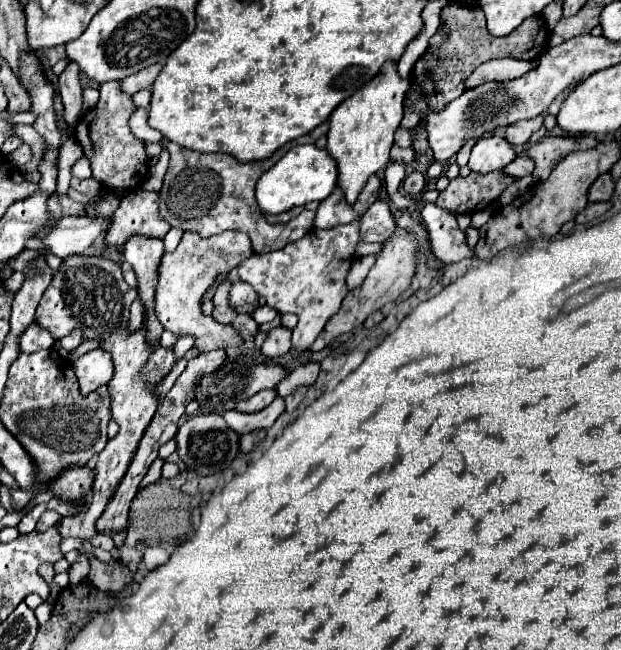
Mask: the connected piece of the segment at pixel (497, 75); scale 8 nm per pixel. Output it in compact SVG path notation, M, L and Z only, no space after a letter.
M493 59L483 65L479 65L471 77L465 81L467 89L473 89L477 85L483 85L487 81L511 81L517 77L523 77L531 69L537 67L537 59L533 61L517 61L517 59Z

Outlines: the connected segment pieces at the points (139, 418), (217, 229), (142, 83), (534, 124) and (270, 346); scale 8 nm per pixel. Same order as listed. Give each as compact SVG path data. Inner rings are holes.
M69 255L67 259L63 259L61 267L53 273L53 279L51 279L49 287L45 289L45 295L41 297L41 303L37 307L37 315L35 315L37 323L41 323L45 329L49 329L55 339L65 337L75 329L79 329L83 333L85 341L103 339L101 347L107 349L113 355L113 369L115 369L111 381L107 383L107 387L109 387L109 395L111 395L113 419L119 423L119 433L111 441L107 441L105 449L99 453L99 459L97 459L97 465L95 465L95 479L93 479L93 487L91 487L91 505L89 505L89 509L85 513L59 519L55 523L57 531L61 535L65 535L65 537L91 539L95 535L95 519L99 519L99 515L107 507L109 499L117 491L117 487L119 487L119 483L121 483L121 479L123 479L123 475L125 475L125 471L127 471L127 467L129 467L129 463L133 459L133 453L137 449L141 433L145 431L145 427L149 425L149 421L153 419L153 415L157 411L159 397L155 395L155 385L161 383L177 363L173 347L163 347L159 343L155 347L151 347L147 343L147 329L145 327L141 327L137 331L129 329L129 307L131 307L133 301L135 301L135 291L125 285L119 263L113 263L111 259L105 259L105 257L99 257L99 255Z
M167 139L159 141L163 149L169 151L171 163L163 181L163 189L159 191L161 195L161 205L159 213L165 217L173 227L181 227L183 231L197 231L201 237L211 237L219 235L227 229L235 229L241 233L247 233L253 251L255 253L265 253L273 249L281 249L289 241L301 239L309 229L313 229L313 219L315 211L303 211L303 215L297 215L289 223L267 223L263 213L259 211L259 205L255 201L255 185L259 177L269 171L285 153L287 145L277 149L273 157L265 161L253 161L253 163L239 163L227 153L199 153L199 151L189 151L183 149L177 143L171 143Z
M151 65L147 69L143 69L143 71L127 77L127 79L123 79L121 81L121 91L127 93L127 95L133 95L133 93L137 93L141 89L151 87L151 83L155 81L155 77L157 77L159 71L161 71L161 65Z
M543 115L535 117L535 119L525 119L525 121L517 121L513 125L507 127L505 131L505 139L511 143L511 145L525 145L531 137L533 131L537 131L539 127L543 125Z
M279 325L267 333L267 339L261 347L261 353L267 359L277 359L277 357L285 355L289 349L291 349L291 329Z

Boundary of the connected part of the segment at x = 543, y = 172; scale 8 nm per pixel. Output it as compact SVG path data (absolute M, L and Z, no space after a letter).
M579 135L579 137L545 137L539 143L527 147L527 157L535 161L535 171L533 177L535 181L545 181L553 167L569 153L581 151L581 149L591 149L599 141L589 137L589 135Z

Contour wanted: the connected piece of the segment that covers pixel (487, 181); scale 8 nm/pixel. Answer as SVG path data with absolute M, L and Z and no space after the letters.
M493 171L489 175L469 173L467 177L453 179L449 187L439 193L435 205L453 215L475 213L489 207L513 181L515 179L503 171Z

